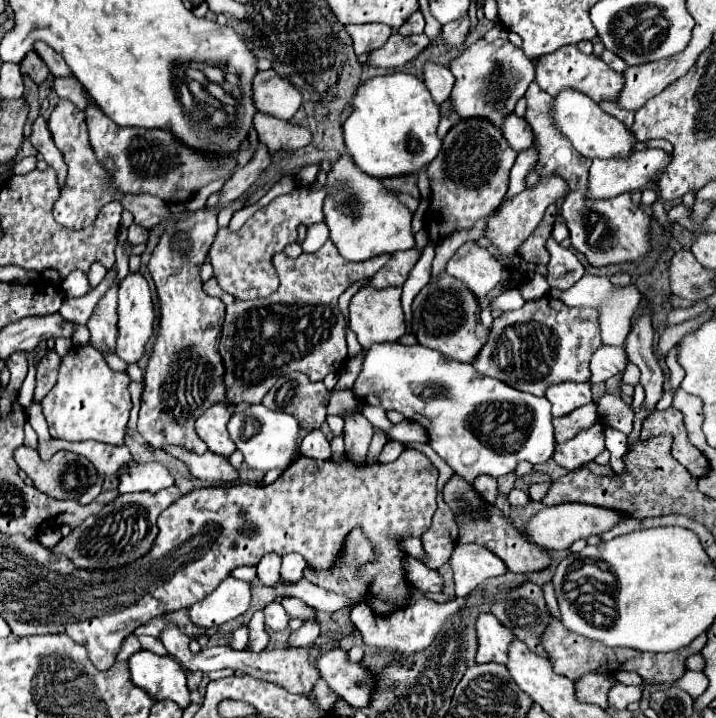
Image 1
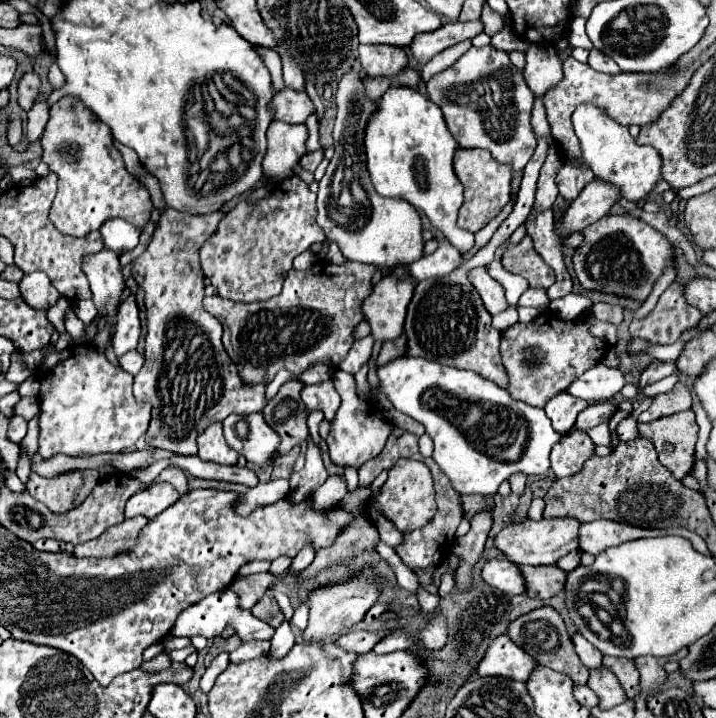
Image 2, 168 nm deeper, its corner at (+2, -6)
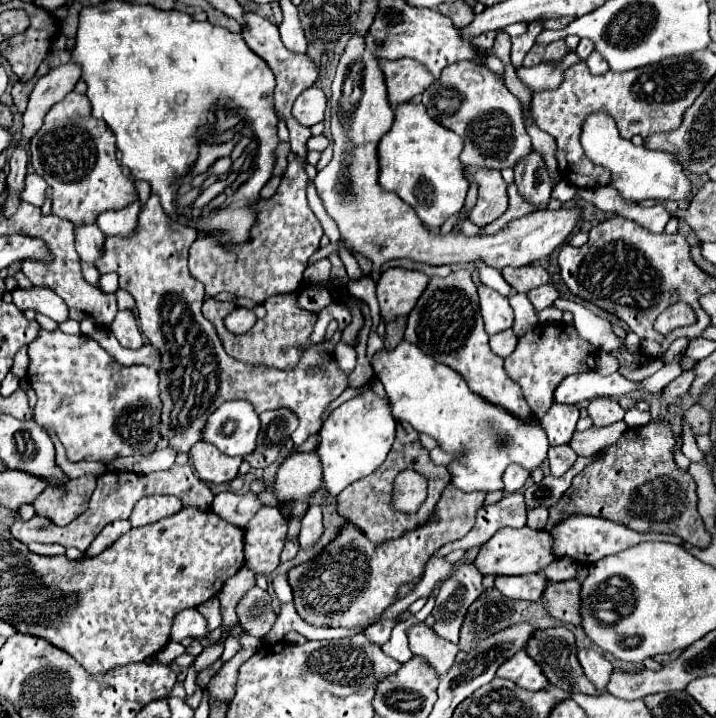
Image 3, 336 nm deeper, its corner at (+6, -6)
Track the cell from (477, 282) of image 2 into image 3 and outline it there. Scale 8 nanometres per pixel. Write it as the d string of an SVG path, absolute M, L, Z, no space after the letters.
M479 285L477 289L479 289L481 315L485 319L487 335L495 335L495 333L511 329L513 327L513 309L509 305L509 299L485 285Z

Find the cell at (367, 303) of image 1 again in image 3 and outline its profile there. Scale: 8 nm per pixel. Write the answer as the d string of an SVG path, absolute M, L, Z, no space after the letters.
M387 269L377 285L377 299L381 305L381 317L391 321L401 315L409 315L421 293L427 289L429 277L411 269Z

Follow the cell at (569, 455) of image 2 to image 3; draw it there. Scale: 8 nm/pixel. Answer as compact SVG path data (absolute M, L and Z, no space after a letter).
M557 445L549 447L549 465L551 465L551 475L559 477L567 473L567 469L575 463L577 455L569 445Z

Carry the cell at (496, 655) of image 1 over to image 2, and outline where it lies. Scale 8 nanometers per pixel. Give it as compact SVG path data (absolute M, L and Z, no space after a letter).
M497 635L489 643L479 667L477 675L497 675L497 677L509 677L515 681L525 681L529 677L529 671L533 671L535 661L529 653L525 653L521 647L517 647L507 635Z

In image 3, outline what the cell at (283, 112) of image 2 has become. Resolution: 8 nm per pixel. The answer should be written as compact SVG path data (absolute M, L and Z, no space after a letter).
M313 85L299 95L299 99L293 105L293 115L301 125L311 127L325 119L325 107L327 107L327 97L323 89Z

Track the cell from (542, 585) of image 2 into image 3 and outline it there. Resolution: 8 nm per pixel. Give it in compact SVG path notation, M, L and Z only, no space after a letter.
M577 579L561 581L561 583L547 583L545 589L545 609L555 617L569 625L581 625L581 583Z

